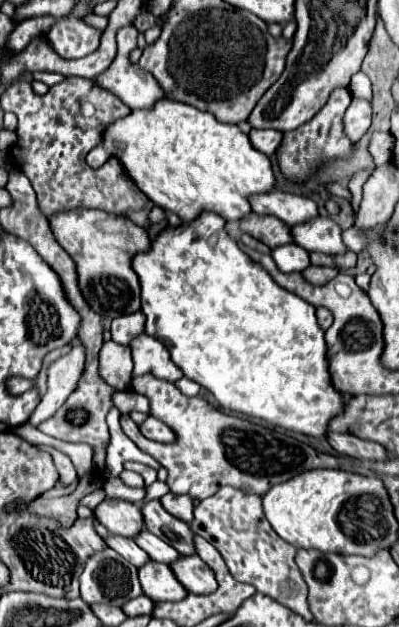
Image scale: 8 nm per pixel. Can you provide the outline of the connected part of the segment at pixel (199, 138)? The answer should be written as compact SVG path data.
M164 97L162 103L154 103L150 109L134 109L124 119L118 119L106 125L102 133L102 143L96 145L86 161L92 169L102 167L110 157L114 157L132 183L158 207L176 213L184 223L194 221L200 211L214 211L222 215L228 223L240 221L244 215L250 213L248 195L252 193L266 193L274 189L274 173L270 159L258 153L252 145L248 135L244 135L238 125L220 123L214 115L194 109L190 105L182 105L180 101Z

